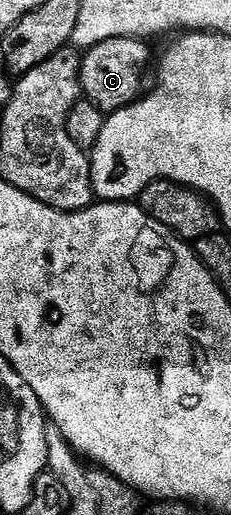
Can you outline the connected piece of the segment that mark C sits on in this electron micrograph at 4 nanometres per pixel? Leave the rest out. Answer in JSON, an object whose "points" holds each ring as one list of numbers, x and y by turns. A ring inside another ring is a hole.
{"points":[[142,38,110,39,86,48,79,60,79,85,82,94,97,109,104,113,119,111,129,107,144,94,143,78,147,75,147,66,152,66,153,55,143,43]]}

